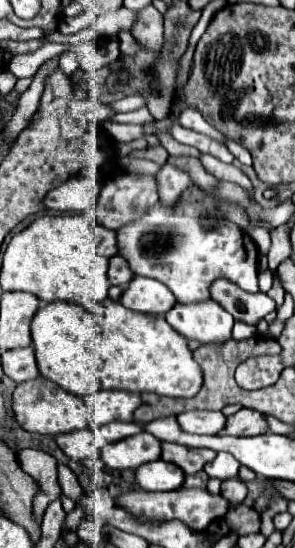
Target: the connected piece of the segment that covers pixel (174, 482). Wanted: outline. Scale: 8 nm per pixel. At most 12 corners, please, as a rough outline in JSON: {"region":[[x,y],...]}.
{"region":[[163,460],[135,470],[143,490],[169,492],[183,486],[179,466]]}

